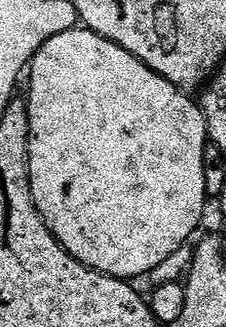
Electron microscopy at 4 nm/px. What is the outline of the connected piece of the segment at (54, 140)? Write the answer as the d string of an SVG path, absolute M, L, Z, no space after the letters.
M75 28L70 31L60 30L52 40L38 49L36 56L30 61L28 78L30 74L30 94L28 105L30 108L30 187L32 200L52 236L62 245L68 253L80 264L92 268L101 274L113 278L145 279L156 268L156 264L168 260L176 248L187 245L190 237L198 230L202 217L206 214L208 195L204 188L204 148L208 141L206 121L202 115L201 105L194 102L189 93L176 88L164 76L160 76L148 64L144 64L132 52L120 48L112 40L100 36L96 32L85 28Z

